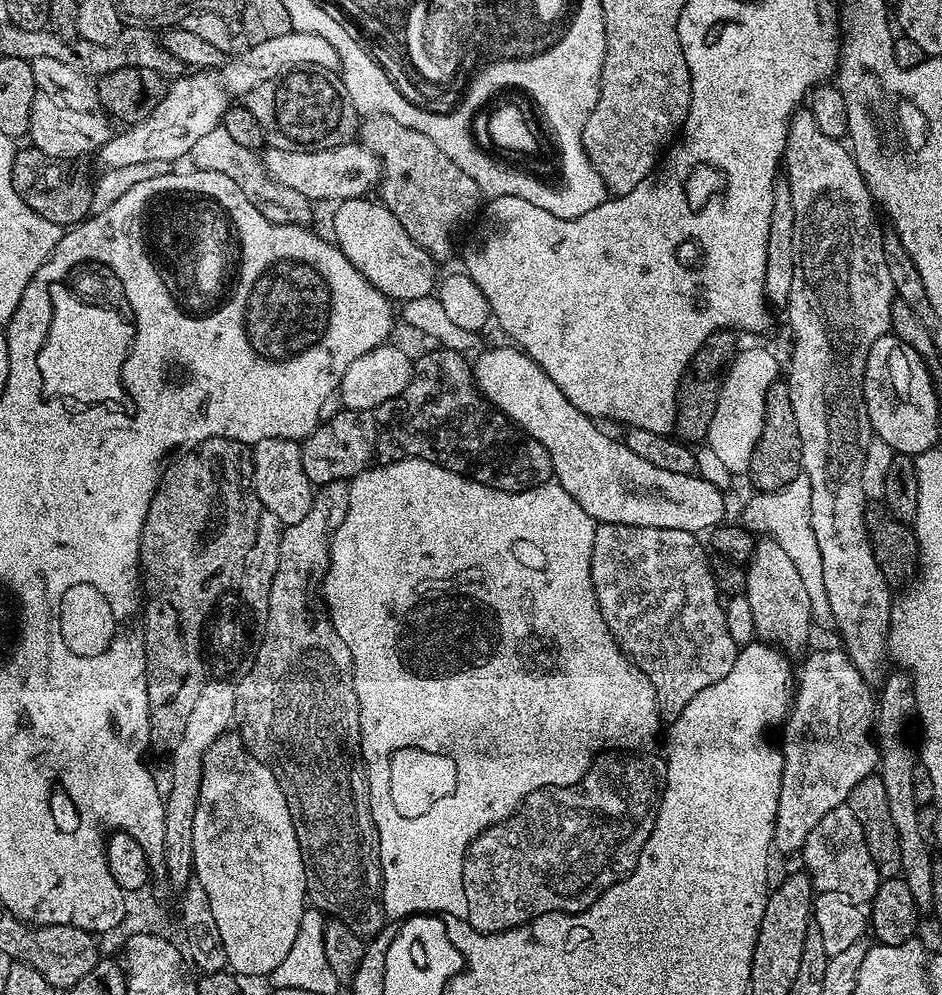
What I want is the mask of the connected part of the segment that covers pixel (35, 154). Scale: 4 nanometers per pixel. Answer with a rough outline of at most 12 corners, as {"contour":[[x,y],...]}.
{"contour":[[17,147],[14,190],[34,214],[75,226],[93,185],[72,160]]}

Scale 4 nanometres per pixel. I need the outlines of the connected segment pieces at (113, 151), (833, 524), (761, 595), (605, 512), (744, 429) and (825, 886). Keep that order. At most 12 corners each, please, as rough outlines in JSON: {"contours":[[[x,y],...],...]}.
{"contours":[[[290,31],[175,77],[147,118],[100,147],[104,168],[185,159],[224,112],[293,70],[340,68]],[[788,124],[786,383],[843,651],[885,675],[864,521],[870,346],[896,287],[847,143]],[[755,541],[742,594],[756,636],[809,647],[810,597],[778,542]],[[515,346],[480,393],[602,524],[707,533],[724,496],[611,440]],[[764,348],[737,351],[722,382],[710,445],[747,473],[766,394],[782,364]],[[847,804],[810,830],[803,871],[816,892],[864,906],[880,885]]]}

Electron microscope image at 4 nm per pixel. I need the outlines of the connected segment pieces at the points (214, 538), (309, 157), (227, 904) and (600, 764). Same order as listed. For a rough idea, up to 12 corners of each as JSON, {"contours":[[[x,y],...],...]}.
{"contours":[[[252,449],[163,469],[140,535],[149,743],[182,740],[202,637],[262,509]],[[359,142],[268,146],[270,178],[313,202],[358,200],[380,182]],[[239,734],[206,750],[194,880],[241,977],[306,907],[278,778]],[[663,755],[595,757],[464,856],[468,925],[581,912],[636,868]]]}

